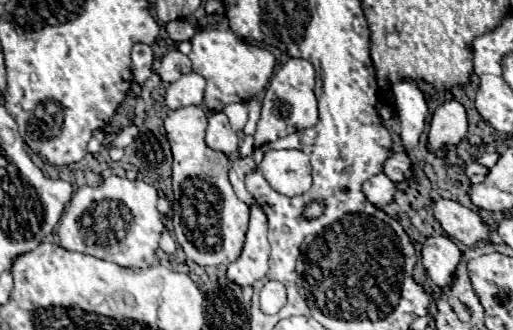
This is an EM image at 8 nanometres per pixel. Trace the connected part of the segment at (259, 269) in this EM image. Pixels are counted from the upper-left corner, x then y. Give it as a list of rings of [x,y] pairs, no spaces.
[[[259,204],[251,206],[251,220],[241,256],[229,264],[227,276],[239,286],[249,286],[267,274],[269,242],[267,242],[267,218]]]

